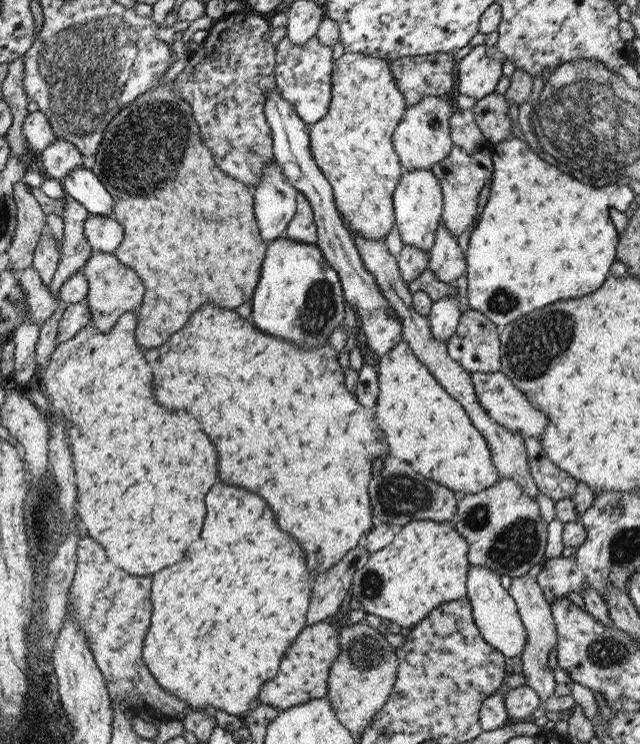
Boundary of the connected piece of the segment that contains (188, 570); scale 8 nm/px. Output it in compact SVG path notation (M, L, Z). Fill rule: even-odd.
M215 484L205 496L205 520L203 520L203 530L199 534L199 540L195 540L187 552L183 554L183 560L176 562L173 566L166 566L150 575L150 600L151 600L151 618L149 619L149 629L143 637L143 647L141 647L141 658L147 666L147 670L153 674L155 682L161 690L173 694L175 698L183 700L188 710L223 710L231 716L243 716L243 714L252 708L255 704L261 685L266 680L273 678L278 671L281 657L289 645L295 640L299 631L305 626L305 615L307 615L307 603L311 595L311 582L307 580L307 570L303 568L303 554L299 552L299 546L287 538L287 534L279 532L275 526L275 520L271 518L271 510L267 510L265 502L259 500L255 494L247 494L245 490L225 486L225 484Z

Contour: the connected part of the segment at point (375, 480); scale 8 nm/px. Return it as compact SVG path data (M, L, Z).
M383 458L383 468L379 474L372 475L367 483L367 494L371 504L371 522L374 525L387 524L395 529L409 521L432 520L449 521L455 513L459 494L447 490L441 484L434 484L421 474L413 472L408 464L395 462L393 458Z

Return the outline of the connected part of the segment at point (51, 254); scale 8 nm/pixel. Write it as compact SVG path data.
M46 228L35 245L33 260L30 264L33 266L33 270L39 274L39 280L43 286L48 286L55 273L55 267L59 261L59 251L61 251L61 242L57 244L51 231Z

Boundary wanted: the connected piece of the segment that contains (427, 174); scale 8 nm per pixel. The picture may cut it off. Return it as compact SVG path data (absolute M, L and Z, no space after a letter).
M403 170L391 198L395 228L402 244L428 252L433 246L434 234L439 226L442 211L441 186L435 174L431 170L411 170L411 172Z

